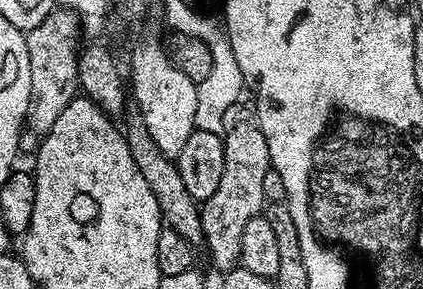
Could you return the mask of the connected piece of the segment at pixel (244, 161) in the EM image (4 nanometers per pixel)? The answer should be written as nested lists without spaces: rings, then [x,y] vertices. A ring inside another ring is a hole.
[[[240,101],[229,105],[229,110],[225,112],[225,125],[223,126],[224,143],[224,173],[221,176],[221,183],[217,186],[217,191],[208,200],[201,203],[200,219],[203,226],[203,244],[211,254],[211,263],[219,270],[219,273],[226,273],[235,270],[240,266],[241,257],[241,233],[245,233],[245,225],[254,215],[260,214],[265,207],[263,190],[267,187],[267,171],[272,170],[271,158],[269,157],[269,145],[265,141],[265,133],[259,128],[259,116],[256,115],[254,106],[245,105]]]

